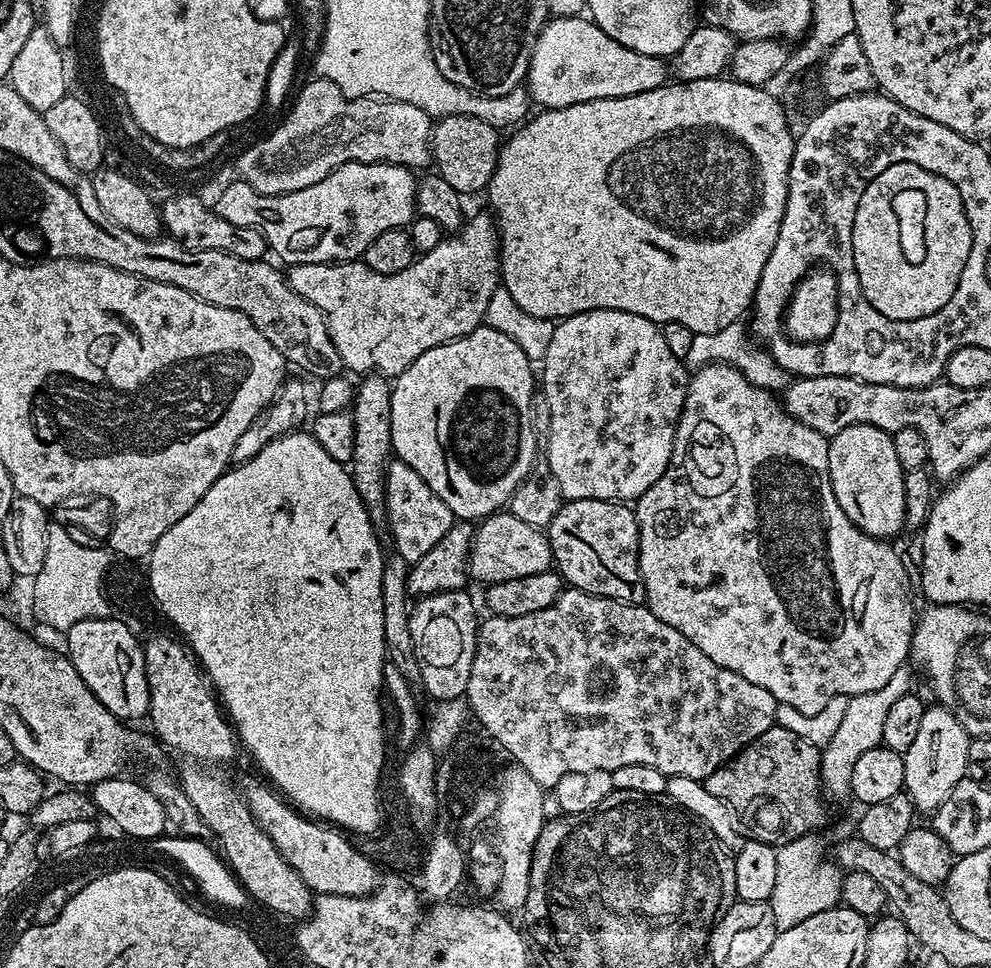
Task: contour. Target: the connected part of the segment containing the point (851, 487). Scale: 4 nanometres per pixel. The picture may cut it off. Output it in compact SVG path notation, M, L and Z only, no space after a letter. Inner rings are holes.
M855 424L846 426L846 430L838 430L838 434L828 441L828 469L834 498L838 498L842 514L850 518L855 528L877 538L893 538L905 531L905 471L898 462L892 433L869 424Z

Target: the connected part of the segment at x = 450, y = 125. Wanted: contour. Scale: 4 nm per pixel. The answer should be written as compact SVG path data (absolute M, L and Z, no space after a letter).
M442 116L432 125L432 158L435 171L454 190L462 194L468 192L483 193L488 187L490 178L494 178L494 170L498 166L502 136L490 122L482 122L482 118L473 116Z

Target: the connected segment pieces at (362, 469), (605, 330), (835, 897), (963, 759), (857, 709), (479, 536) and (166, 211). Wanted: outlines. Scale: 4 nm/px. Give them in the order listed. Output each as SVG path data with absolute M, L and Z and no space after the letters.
M368 374L361 384L357 383L350 405L352 421L354 422L354 454L350 471L352 481L368 508L368 516L373 525L385 523L384 515L384 474L388 471L390 457L393 455L392 435L390 434L390 398L392 384L389 377L379 374Z
M594 310L566 316L556 324L554 338L550 338L550 347L546 349L542 367L544 367L542 398L548 403L546 421L548 449L546 449L546 455L554 478L558 478L558 486L562 490L565 501L581 500L582 498L615 500L617 502L639 500L640 496L646 494L646 490L650 490L650 486L654 486L654 482L658 482L658 478L662 478L662 474L668 469L668 463L674 450L676 427L684 409L690 379L690 372L684 361L674 358L672 351L666 347L663 327L655 324L650 318L642 318L642 314L630 314L626 310Z
M809 834L776 848L778 875L774 877L770 903L777 929L798 926L798 922L806 922L806 918L814 918L814 914L822 914L822 910L830 910L841 903L841 869L831 859L824 860L824 844L818 837Z
M943 706L935 707L925 707L918 735L914 737L914 743L911 744L910 750L902 753L904 757L904 791L908 793L913 807L920 814L935 812L938 806L942 806L942 802L946 802L946 798L954 790L954 786L958 786L958 782L969 775L968 751L972 740L967 730L958 722L958 718L954 718L952 712Z
M907 667L894 670L894 675L890 677L890 682L886 686L881 686L879 690L870 690L866 694L848 697L846 714L842 718L842 723L834 733L834 738L823 745L820 754L820 782L825 793L828 792L834 799L840 800L843 796L849 795L852 786L852 775L854 774L854 762L866 750L874 750L882 744L882 722L886 722L886 714L890 711L890 706L898 702L898 698L909 695L912 684L912 676L908 673Z
M507 510L493 512L479 521L468 555L468 574L481 586L510 582L510 578L530 578L530 574L549 571L553 564L547 535L541 529L530 526L530 522L514 518Z
M180 192L169 198L165 204L159 205L160 222L163 231L171 239L176 240L183 248L190 250L218 250L226 254L234 254L234 258L243 260L265 259L269 251L264 235L250 226L234 226L234 222L226 222L216 213L215 207L203 204L196 196L188 192Z

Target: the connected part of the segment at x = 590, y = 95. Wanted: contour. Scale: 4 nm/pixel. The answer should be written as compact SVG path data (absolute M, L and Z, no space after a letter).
M562 14L549 19L535 40L528 67L526 87L531 101L541 109L565 108L586 101L605 100L610 97L630 97L658 89L668 80L668 64L663 57L639 54L610 38L591 19L578 14Z

